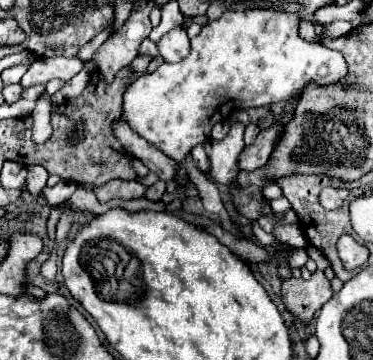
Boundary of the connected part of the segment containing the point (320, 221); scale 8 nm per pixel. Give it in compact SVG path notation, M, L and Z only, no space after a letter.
M293 175L293 177L279 179L279 185L281 185L285 197L291 201L293 209L299 213L299 217L301 217L301 223L299 223L299 225L301 225L305 237L309 239L309 243L311 243L313 247L317 247L317 249L331 261L331 267L335 269L337 277L339 277L341 281L349 281L351 277L355 277L355 275L357 275L357 269L347 271L347 269L343 267L339 255L337 255L337 247L335 247L337 241L339 241L339 237L341 237L343 233L353 233L353 227L351 227L351 223L349 223L349 219L347 219L349 201L345 203L345 207L341 207L341 209L337 209L337 211L327 211L327 209L319 203L319 193L321 193L323 187L329 187L329 177L321 177L321 175Z

